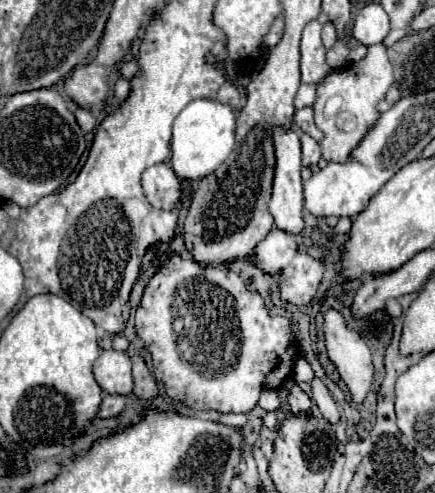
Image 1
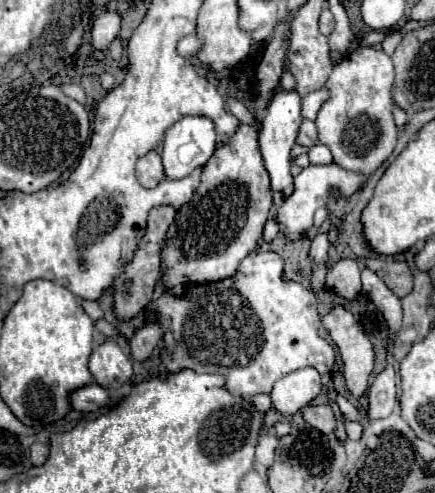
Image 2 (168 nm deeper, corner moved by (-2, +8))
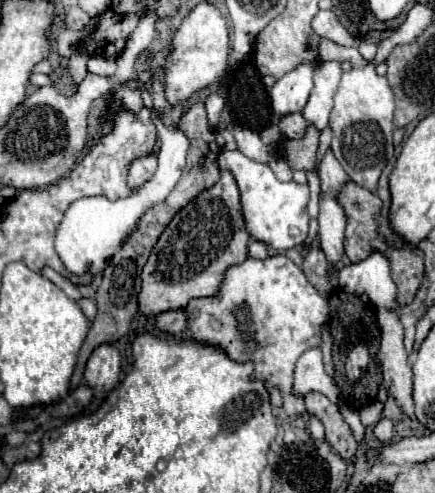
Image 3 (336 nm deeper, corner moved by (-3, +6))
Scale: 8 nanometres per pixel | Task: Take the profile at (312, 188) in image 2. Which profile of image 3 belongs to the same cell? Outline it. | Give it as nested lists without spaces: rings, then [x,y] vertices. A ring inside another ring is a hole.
[[[222,152],[218,158],[222,170],[228,170],[240,190],[240,206],[246,232],[276,250],[290,250],[304,242],[308,234],[308,186],[296,182],[280,182],[276,180],[272,168],[268,164],[260,164],[248,160],[242,152]]]

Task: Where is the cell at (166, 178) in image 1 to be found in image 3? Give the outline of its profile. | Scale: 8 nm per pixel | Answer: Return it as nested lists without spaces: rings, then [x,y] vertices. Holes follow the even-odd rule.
[[[150,154],[150,156],[142,156],[142,158],[136,158],[132,164],[130,164],[130,172],[128,172],[128,186],[132,190],[140,188],[144,182],[148,182],[148,178],[152,178],[154,170],[156,170],[156,156]]]

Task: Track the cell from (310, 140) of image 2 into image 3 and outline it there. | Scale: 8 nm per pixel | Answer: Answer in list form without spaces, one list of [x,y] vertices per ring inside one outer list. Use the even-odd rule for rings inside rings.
[[[300,112],[286,114],[278,120],[278,128],[282,130],[282,134],[286,138],[300,138],[300,134],[304,134],[306,126],[308,126],[308,120],[304,120],[304,116]]]

